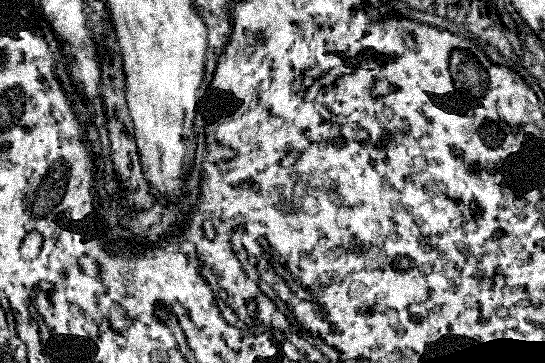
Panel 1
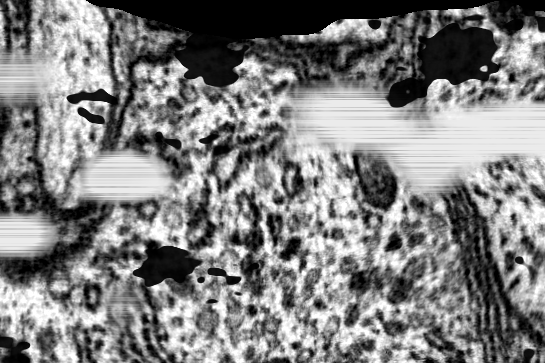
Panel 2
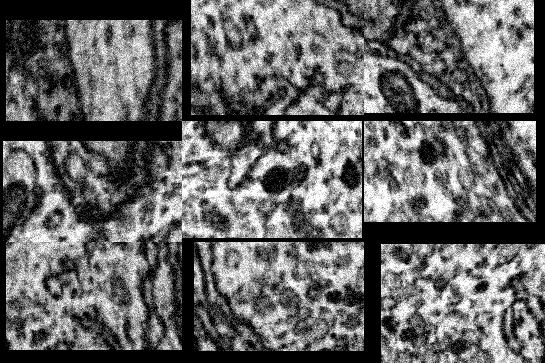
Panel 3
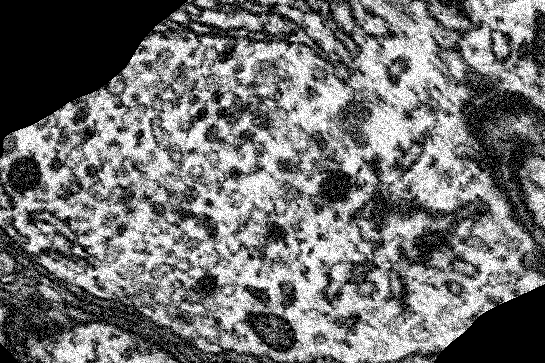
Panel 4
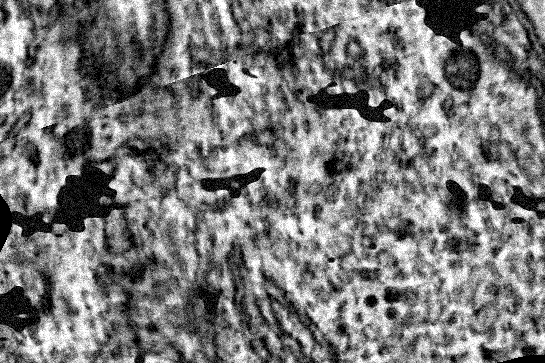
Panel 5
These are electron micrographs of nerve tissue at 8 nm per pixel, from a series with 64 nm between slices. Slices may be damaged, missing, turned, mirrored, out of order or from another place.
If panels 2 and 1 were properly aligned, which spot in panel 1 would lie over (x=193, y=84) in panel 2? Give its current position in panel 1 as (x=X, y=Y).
(x=277, y=14)

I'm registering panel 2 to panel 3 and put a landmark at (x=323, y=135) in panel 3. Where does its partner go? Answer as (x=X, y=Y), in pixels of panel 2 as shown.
(x=282, y=201)

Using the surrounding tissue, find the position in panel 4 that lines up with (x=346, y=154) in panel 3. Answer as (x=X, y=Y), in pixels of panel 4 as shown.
(x=289, y=244)

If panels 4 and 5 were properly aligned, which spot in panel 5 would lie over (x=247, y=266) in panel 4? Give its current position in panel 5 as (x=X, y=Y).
(x=442, y=146)

